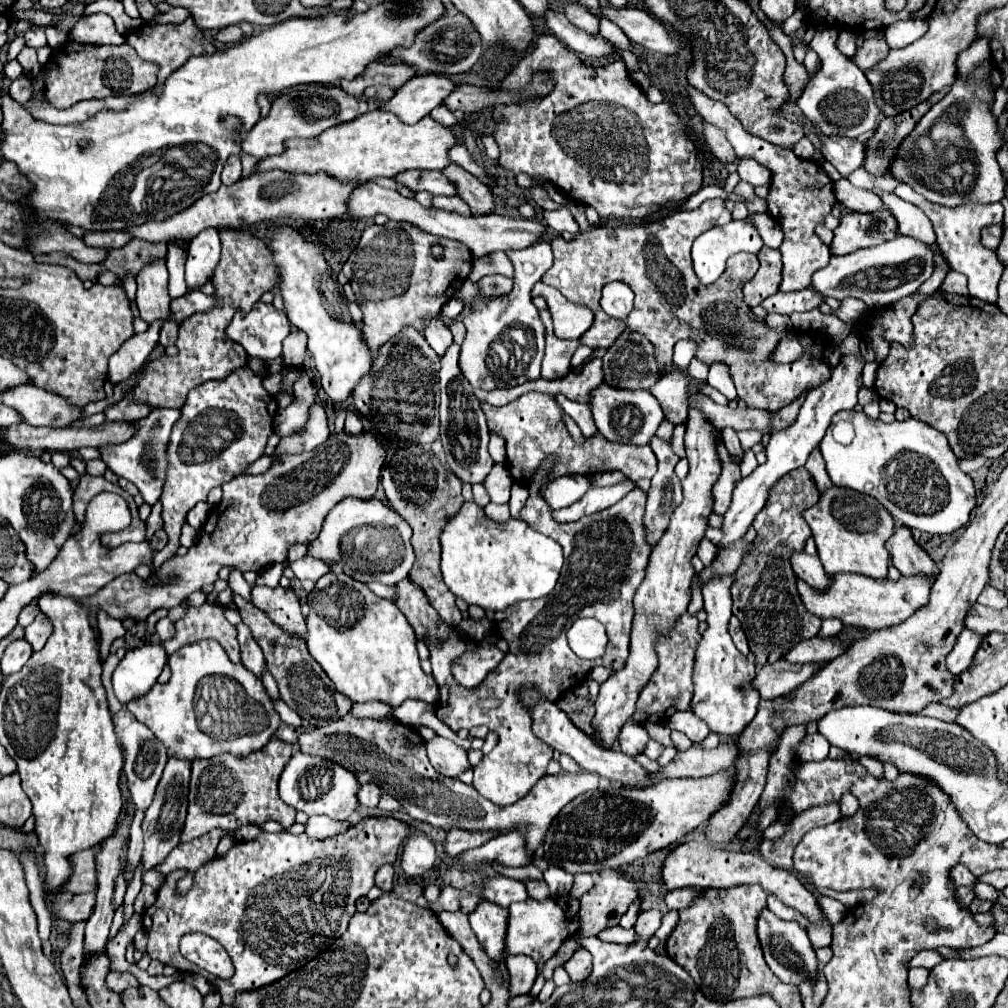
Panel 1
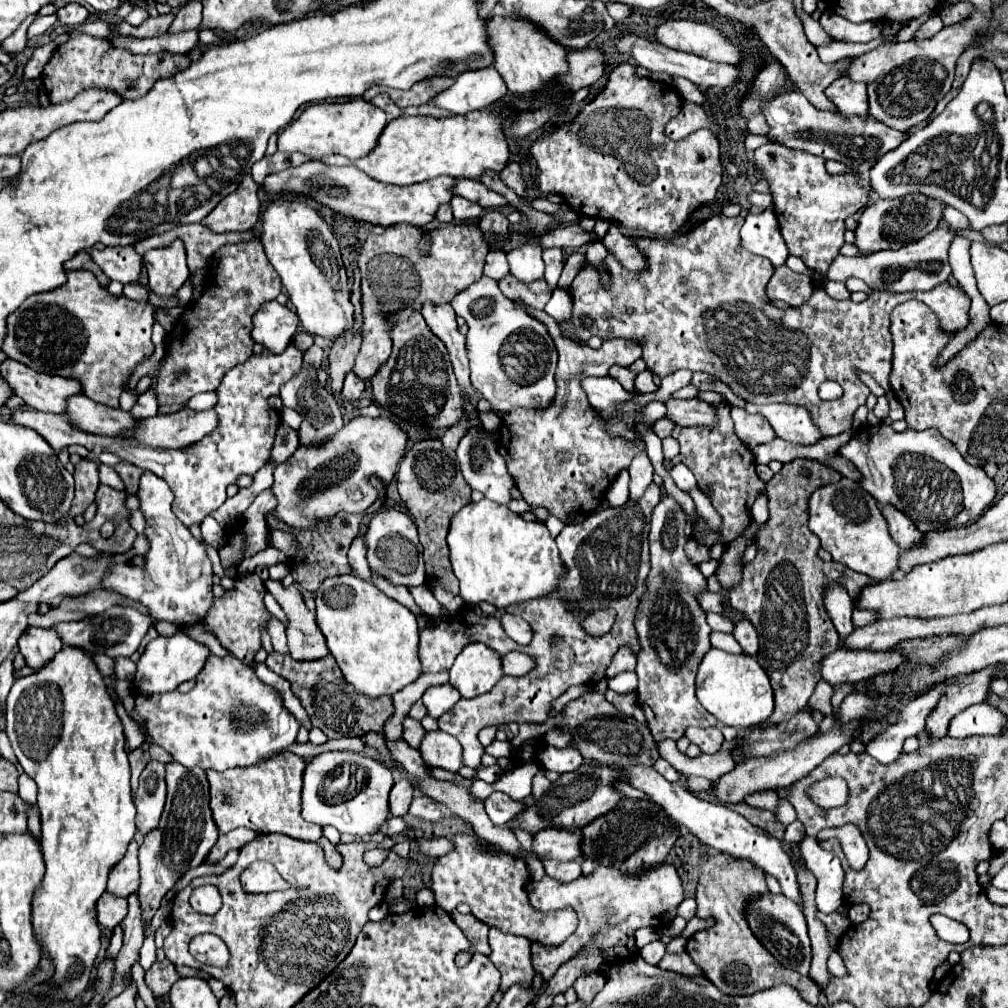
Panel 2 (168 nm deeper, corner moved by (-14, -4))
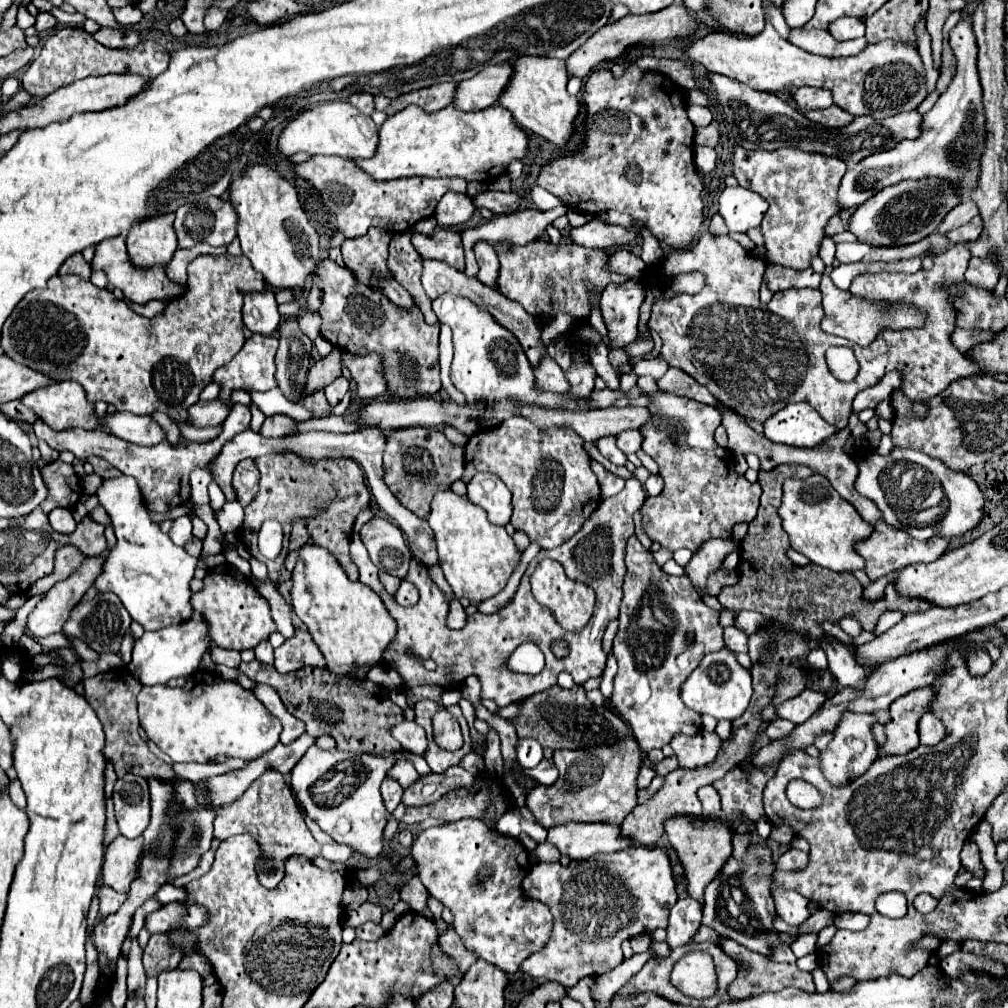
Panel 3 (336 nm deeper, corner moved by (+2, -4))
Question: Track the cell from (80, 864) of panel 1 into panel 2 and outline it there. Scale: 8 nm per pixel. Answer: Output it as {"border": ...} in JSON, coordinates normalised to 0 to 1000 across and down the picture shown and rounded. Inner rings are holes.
{"border":[[[129,834],[123,852],[117,854],[107,868],[105,884],[115,890],[127,890],[137,882],[137,874],[137,836]]]}

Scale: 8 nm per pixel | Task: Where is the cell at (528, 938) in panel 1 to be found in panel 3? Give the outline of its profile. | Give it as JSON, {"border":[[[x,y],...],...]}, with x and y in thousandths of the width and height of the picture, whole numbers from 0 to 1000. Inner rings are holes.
{"border":[[[623,840],[619,844],[593,846],[577,854],[567,854],[565,860],[558,860],[556,856],[534,856],[526,862],[518,880],[524,890],[550,896],[550,926],[534,945],[520,951],[516,963],[542,973],[554,973],[560,979],[569,979],[579,969],[599,967],[615,957],[619,953],[617,934],[643,928],[653,920],[659,922],[663,918],[663,906],[673,892],[665,850],[657,840]]]}

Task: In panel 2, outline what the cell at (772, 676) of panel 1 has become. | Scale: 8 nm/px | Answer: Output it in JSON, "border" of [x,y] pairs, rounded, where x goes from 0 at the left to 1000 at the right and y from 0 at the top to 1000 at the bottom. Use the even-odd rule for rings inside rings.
{"border":[[[831,644],[825,650],[819,650],[812,660],[812,670],[815,676],[827,680],[853,678],[861,672],[885,666],[897,656],[897,650],[889,644],[881,646],[837,646]]]}

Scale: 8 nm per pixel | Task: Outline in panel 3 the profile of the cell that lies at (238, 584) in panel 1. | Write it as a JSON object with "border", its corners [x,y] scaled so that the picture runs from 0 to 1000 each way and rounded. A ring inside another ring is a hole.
{"border":[[[266,636],[258,638],[258,640],[252,644],[252,648],[254,648],[254,654],[260,656],[260,658],[264,658],[264,660],[268,660],[268,658],[272,656],[272,644],[270,644],[270,640],[268,640]]]}

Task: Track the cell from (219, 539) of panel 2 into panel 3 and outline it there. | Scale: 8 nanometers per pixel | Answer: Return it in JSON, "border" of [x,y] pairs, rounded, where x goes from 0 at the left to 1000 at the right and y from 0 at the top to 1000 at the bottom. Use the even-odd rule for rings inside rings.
{"border":[[[175,513],[175,515],[171,515],[171,523],[167,527],[167,533],[171,535],[173,541],[185,541],[192,533],[190,531],[188,513]]]}

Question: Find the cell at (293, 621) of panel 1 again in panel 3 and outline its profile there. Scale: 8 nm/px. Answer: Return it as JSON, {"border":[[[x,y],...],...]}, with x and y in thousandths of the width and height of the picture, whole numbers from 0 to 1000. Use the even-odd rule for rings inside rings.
{"border":[[[304,622],[294,624],[292,632],[272,646],[272,662],[276,668],[296,666],[300,662],[323,664],[323,654],[317,648],[312,634],[306,630]]]}

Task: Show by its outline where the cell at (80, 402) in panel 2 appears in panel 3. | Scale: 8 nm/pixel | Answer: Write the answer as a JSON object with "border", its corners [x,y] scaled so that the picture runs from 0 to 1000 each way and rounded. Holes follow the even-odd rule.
{"border":[[[113,410],[105,412],[105,420],[115,434],[133,441],[153,443],[165,436],[163,426],[151,416],[151,412]]]}

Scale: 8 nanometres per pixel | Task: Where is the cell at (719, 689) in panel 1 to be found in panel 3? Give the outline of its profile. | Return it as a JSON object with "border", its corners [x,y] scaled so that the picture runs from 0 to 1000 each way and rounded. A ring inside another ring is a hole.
{"border":[[[722,644],[698,650],[694,660],[688,664],[688,668],[681,674],[677,682],[677,695],[685,703],[696,709],[706,709],[710,713],[722,713],[722,715],[728,715],[732,709],[740,705],[744,691],[746,691],[744,668],[730,656],[730,650]]]}

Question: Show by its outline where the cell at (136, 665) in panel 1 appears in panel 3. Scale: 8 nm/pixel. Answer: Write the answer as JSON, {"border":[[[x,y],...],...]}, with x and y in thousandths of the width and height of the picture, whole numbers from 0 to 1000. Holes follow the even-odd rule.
{"border":[[[187,614],[177,620],[163,622],[159,626],[143,628],[131,644],[131,656],[127,664],[141,680],[157,680],[167,678],[173,672],[187,672],[198,664],[198,656],[206,646],[210,634],[206,630],[206,618],[202,614]]]}

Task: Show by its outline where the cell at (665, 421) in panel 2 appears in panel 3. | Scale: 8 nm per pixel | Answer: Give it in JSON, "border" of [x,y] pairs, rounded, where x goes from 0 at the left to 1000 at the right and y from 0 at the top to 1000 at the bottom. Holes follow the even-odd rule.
{"border":[[[631,426],[627,428],[619,428],[611,434],[611,443],[619,449],[619,451],[625,451],[625,449],[631,449],[635,445],[635,430]]]}

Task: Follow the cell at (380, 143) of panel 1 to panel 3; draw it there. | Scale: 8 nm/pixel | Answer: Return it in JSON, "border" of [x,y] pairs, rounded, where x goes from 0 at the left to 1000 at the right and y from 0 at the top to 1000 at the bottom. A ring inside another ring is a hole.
{"border":[[[407,104],[383,118],[377,128],[375,152],[367,158],[353,158],[369,178],[385,180],[399,176],[458,176],[460,180],[482,180],[502,172],[510,158],[520,158],[526,136],[498,104],[488,104],[478,110],[456,110],[448,104],[423,112]]]}

